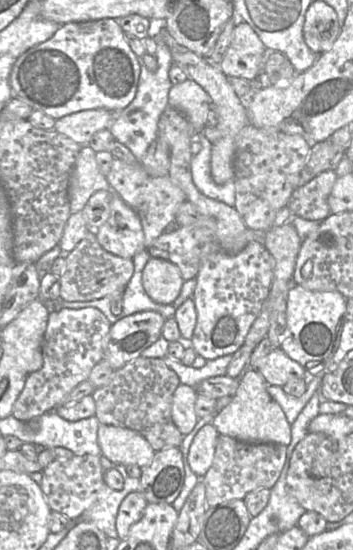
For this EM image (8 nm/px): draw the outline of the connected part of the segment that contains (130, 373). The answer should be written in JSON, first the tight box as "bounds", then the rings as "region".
{"bounds":[93,357,185,451],"region":[[[138,357],[116,370],[112,380],[93,393],[95,417],[100,424],[139,432],[155,451],[179,448],[185,436],[174,424],[171,410],[174,392],[180,384],[178,375],[163,359]]]}

